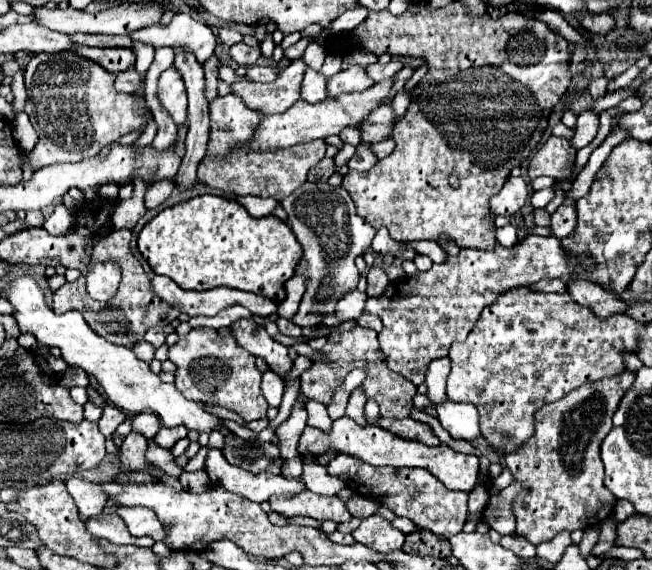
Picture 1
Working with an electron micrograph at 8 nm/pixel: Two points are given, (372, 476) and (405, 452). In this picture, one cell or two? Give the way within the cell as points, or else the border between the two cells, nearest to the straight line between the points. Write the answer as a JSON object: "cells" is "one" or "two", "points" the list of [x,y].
{"cells":"two","points":[[335,453],[358,457],[361,461],[366,461],[369,465],[374,466],[427,469],[447,489],[467,492],[468,494]]}

